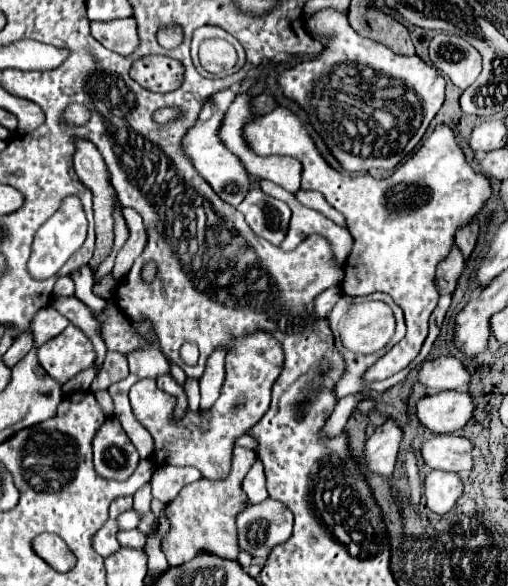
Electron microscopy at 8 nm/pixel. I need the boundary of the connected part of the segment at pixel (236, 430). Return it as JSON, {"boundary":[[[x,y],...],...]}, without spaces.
{"boundary":[[[265,331],[245,335],[227,353],[227,377],[217,403],[209,411],[187,411],[181,421],[171,419],[175,397],[157,389],[155,379],[135,383],[129,391],[129,399],[137,421],[155,439],[155,453],[151,459],[157,465],[193,465],[199,467],[201,475],[207,479],[225,479],[231,471],[233,441],[251,429],[269,409],[271,385],[279,377],[281,367],[283,349],[273,335]]]}

